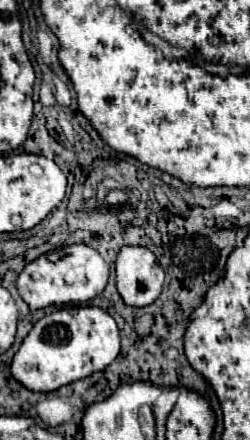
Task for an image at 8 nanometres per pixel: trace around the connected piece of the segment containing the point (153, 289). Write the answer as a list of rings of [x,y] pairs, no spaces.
[[[122,247],[116,259],[116,287],[126,305],[146,307],[162,291],[164,271],[146,247]]]

